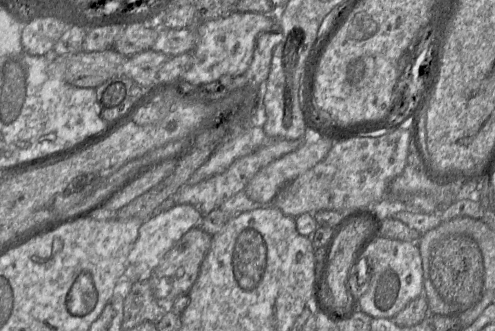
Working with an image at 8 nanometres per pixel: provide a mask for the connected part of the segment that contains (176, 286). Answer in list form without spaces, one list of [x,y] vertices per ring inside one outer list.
[[[194,227],[185,233],[165,254],[149,278],[153,295],[159,302],[170,304],[177,296],[189,293],[198,278],[201,264],[210,248],[211,241],[211,235],[200,227]]]

